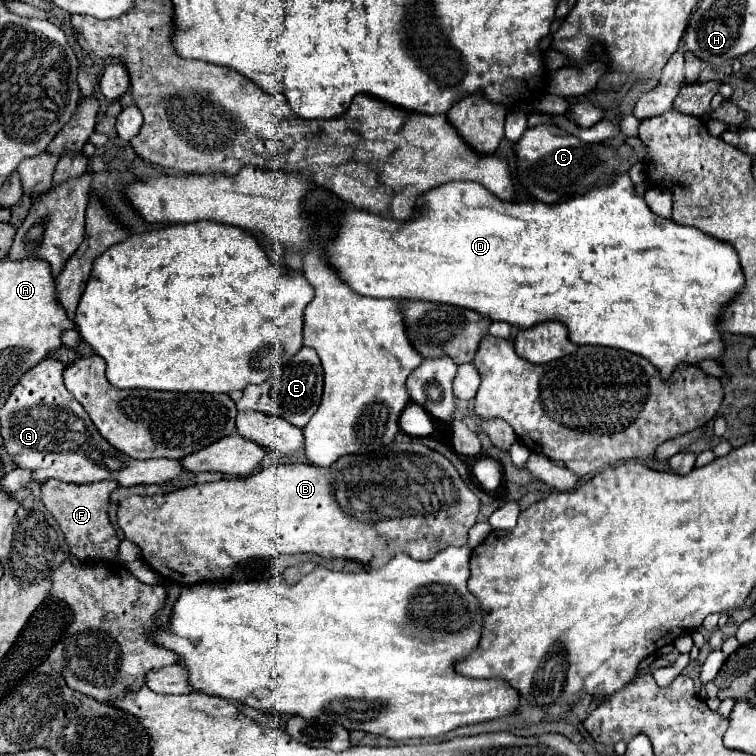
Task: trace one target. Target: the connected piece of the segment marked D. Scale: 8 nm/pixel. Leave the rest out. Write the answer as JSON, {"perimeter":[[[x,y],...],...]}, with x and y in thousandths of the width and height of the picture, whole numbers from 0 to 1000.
{"perimeter":[[[829,228],[813,230],[813,238],[803,246],[792,246],[779,251],[771,259],[755,262],[742,270],[724,272],[718,267],[671,267],[652,259],[644,249],[634,246],[631,241],[594,241],[581,249],[567,251],[565,257],[554,259],[549,267],[549,280],[538,291],[520,291],[507,288],[501,283],[462,272],[454,272],[448,280],[448,296],[443,299],[443,310],[435,317],[435,323],[427,323],[427,339],[433,341],[433,349],[446,360],[446,365],[472,389],[491,392],[491,394],[520,394],[520,397],[549,397],[567,399],[586,399],[586,402],[602,402],[610,407],[623,407],[628,413],[636,413],[647,423],[660,423],[679,429],[684,434],[702,434],[721,423],[737,423],[745,426],[753,437],[753,450],[758,455],[787,455],[787,458],[811,458],[821,463],[840,466],[845,471],[853,471],[864,484],[874,489],[874,495],[882,500],[896,481],[922,481],[930,474],[951,474],[956,468],[956,452],[951,439],[951,413],[959,407],[967,394],[980,384],[983,378],[983,360],[980,349],[975,344],[975,333],[943,312],[930,310],[927,304],[917,299],[901,299],[893,296],[885,288],[874,288],[864,283],[851,259],[840,259],[840,249]]]}

